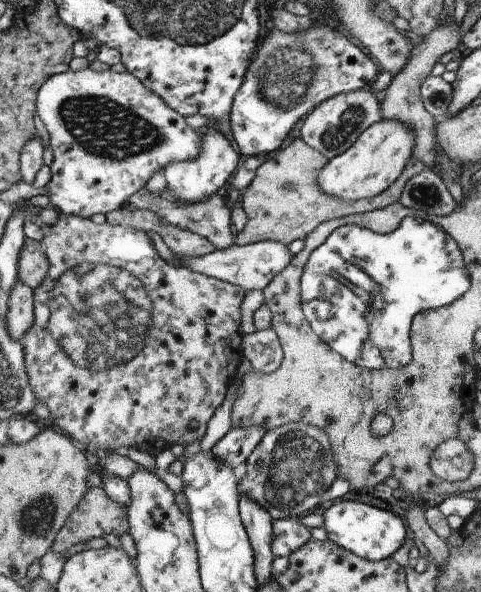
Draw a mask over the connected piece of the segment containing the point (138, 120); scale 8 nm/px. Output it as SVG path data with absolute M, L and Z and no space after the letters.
M65 71L53 75L36 96L36 116L49 132L53 163L52 179L46 185L50 204L65 214L91 218L97 213L109 214L126 202L155 173L164 174L168 164L189 162L200 157L204 147L200 130L187 125L185 117L176 113L159 95L150 91L130 72Z

